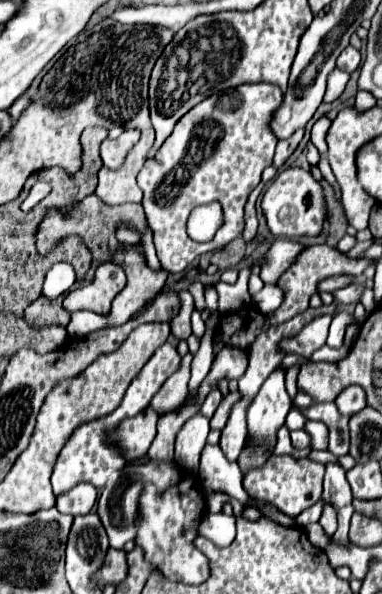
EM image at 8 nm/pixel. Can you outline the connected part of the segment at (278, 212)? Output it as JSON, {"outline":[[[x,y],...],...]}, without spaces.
{"outline":[[[288,167],[288,169],[284,169],[268,185],[260,205],[262,205],[262,213],[266,217],[268,229],[276,237],[288,237],[288,239],[318,237],[322,233],[322,229],[324,229],[326,219],[328,219],[324,187],[320,185],[320,181],[314,179],[312,171],[306,171],[302,167]]]}

